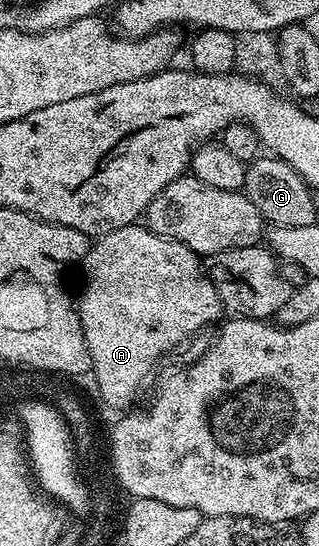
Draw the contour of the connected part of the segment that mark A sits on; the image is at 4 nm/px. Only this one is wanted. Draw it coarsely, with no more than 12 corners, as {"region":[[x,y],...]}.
{"region":[[143,224],[102,235],[77,309],[103,402],[223,301],[200,255]]}

